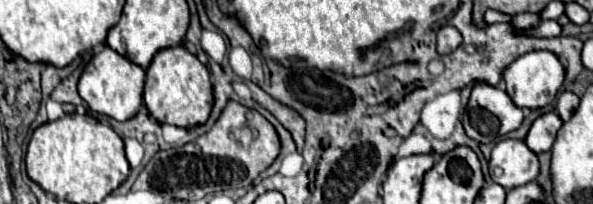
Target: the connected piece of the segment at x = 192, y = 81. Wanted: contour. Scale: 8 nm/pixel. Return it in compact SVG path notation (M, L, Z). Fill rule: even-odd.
M183 45L161 49L147 69L143 99L151 117L159 123L177 127L195 127L199 123L205 123L213 107L213 87L209 71Z

